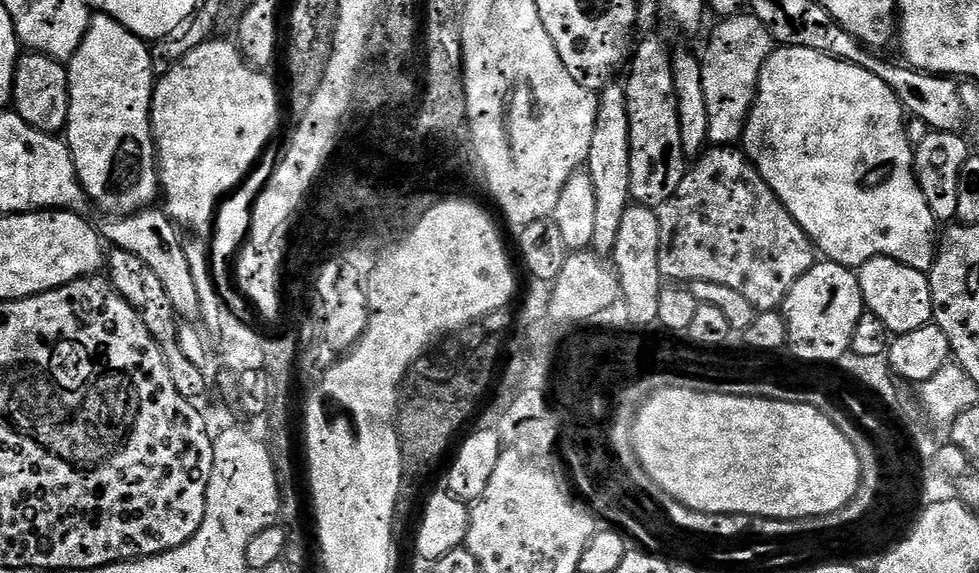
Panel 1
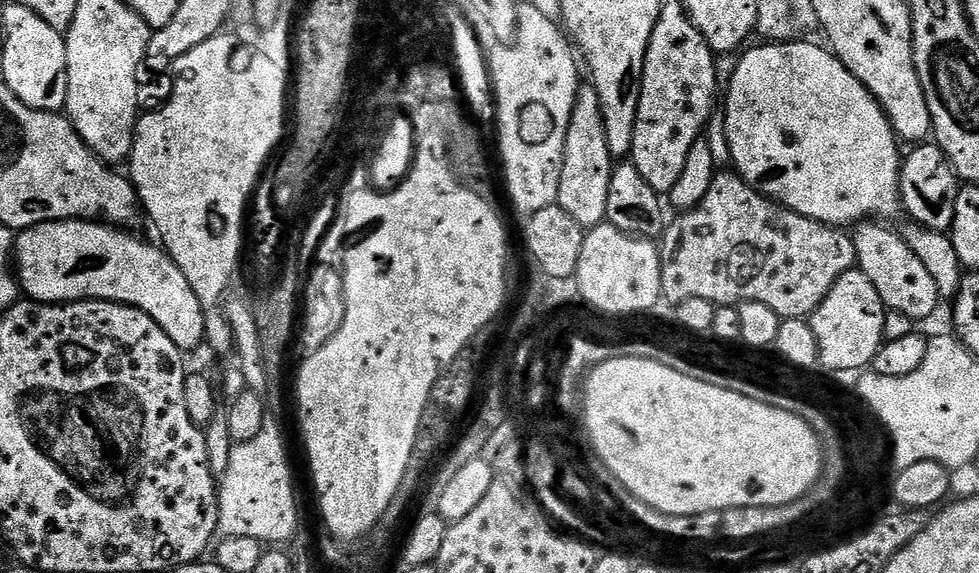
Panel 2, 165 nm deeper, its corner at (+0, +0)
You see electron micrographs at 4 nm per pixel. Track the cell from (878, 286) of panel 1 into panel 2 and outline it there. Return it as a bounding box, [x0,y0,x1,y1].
[852,222,942,322]

